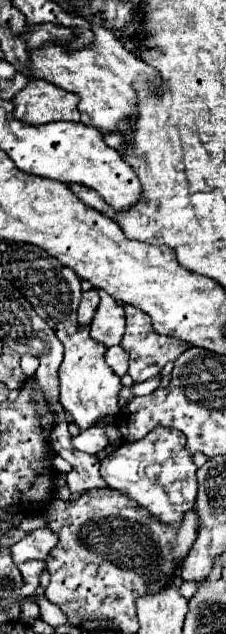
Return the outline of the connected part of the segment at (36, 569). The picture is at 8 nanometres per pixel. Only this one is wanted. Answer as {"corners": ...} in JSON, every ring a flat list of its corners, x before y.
{"corners":[[30,560,30,562,24,562,24,564,18,566,18,570,24,576,24,584,20,589,21,597,26,597,36,592,38,580,40,580,40,574,44,572,44,567,45,562,40,560]]}

